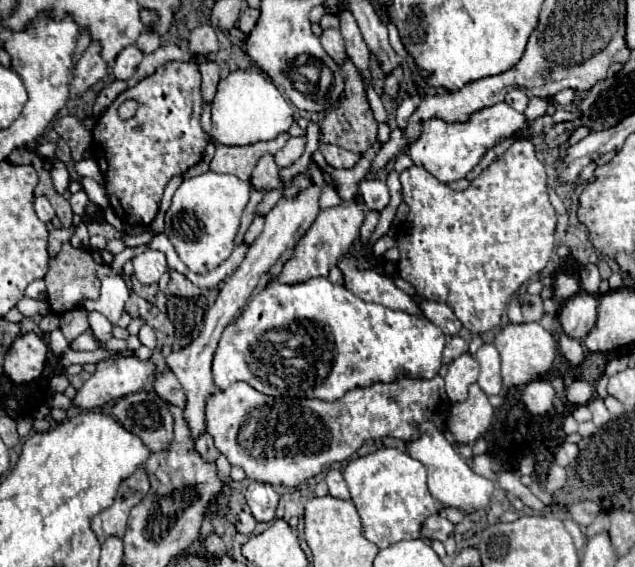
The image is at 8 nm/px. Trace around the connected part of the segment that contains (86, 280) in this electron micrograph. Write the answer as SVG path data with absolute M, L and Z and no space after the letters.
M70 242L62 244L62 250L58 256L50 258L50 270L44 276L44 282L48 286L48 304L54 314L64 314L68 310L80 308L82 300L96 300L100 296L100 282L102 278L110 276L110 266L100 264L92 258L90 250L74 248Z

